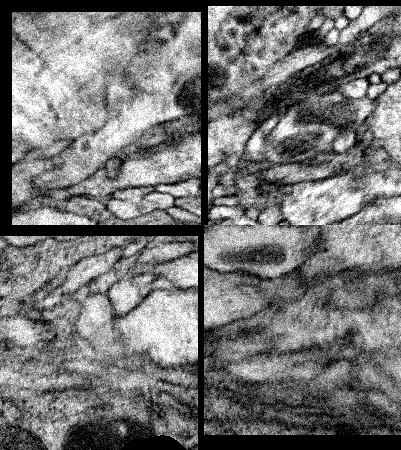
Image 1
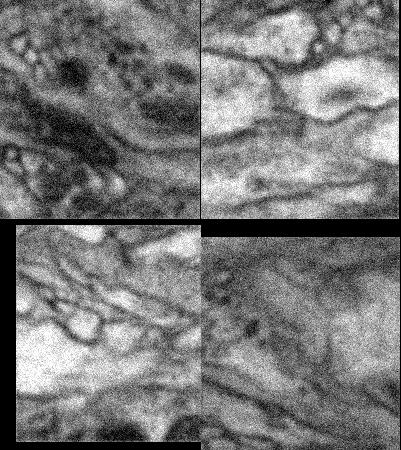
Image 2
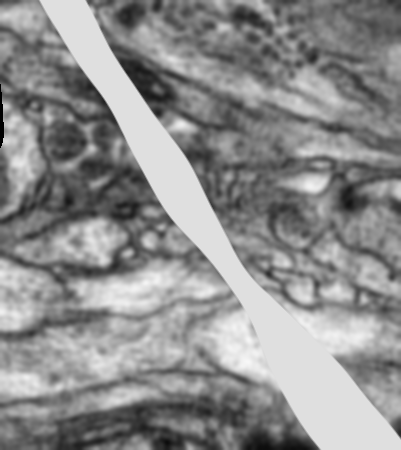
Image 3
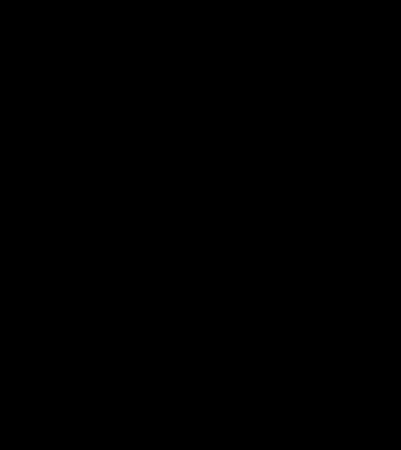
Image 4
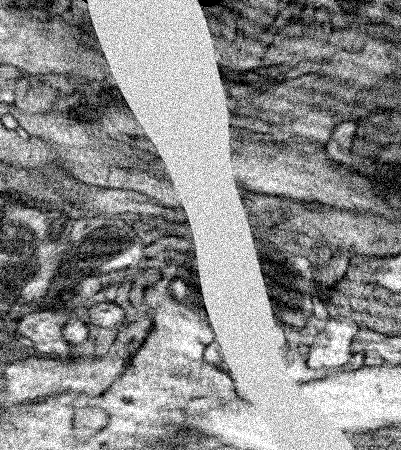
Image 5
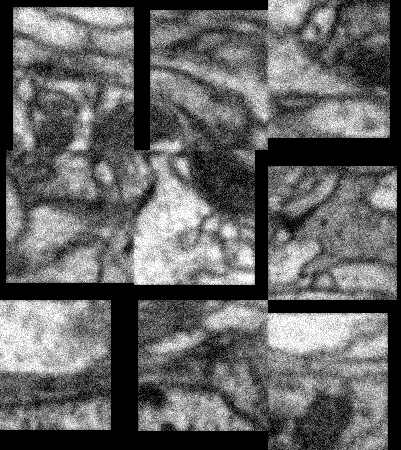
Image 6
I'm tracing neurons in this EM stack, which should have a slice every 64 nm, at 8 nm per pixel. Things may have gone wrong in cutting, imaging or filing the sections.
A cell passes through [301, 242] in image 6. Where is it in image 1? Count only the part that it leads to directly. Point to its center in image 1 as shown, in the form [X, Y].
[95, 320]

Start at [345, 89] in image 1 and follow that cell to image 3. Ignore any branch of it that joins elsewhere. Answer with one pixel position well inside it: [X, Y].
[49, 113]

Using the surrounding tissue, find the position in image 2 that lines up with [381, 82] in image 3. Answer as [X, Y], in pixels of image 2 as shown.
[326, 354]

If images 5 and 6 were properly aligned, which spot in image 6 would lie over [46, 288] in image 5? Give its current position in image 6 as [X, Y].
[89, 146]

